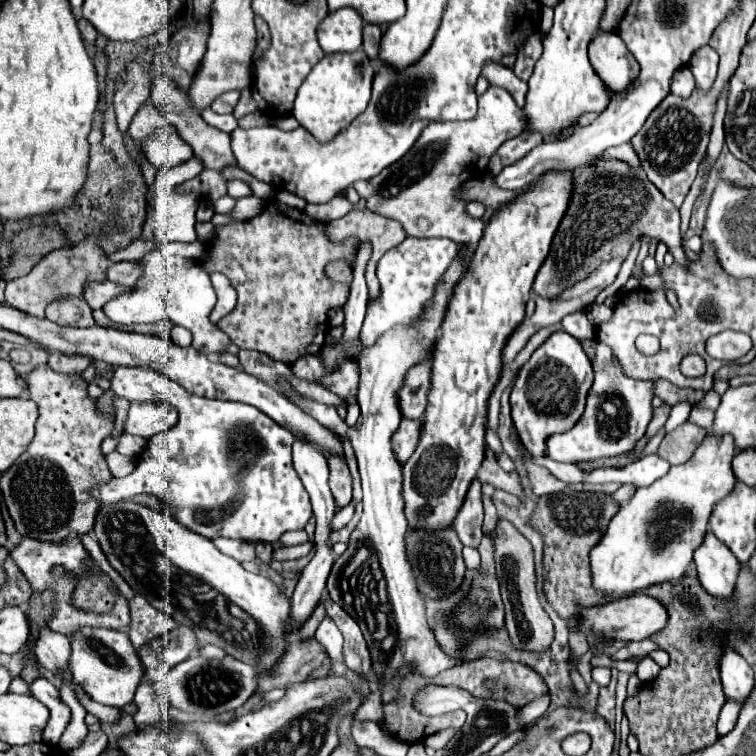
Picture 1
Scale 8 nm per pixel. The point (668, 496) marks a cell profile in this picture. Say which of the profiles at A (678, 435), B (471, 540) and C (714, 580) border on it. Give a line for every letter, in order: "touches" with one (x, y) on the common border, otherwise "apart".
A: touches (692, 452)
B: apart
C: touches (699, 545)

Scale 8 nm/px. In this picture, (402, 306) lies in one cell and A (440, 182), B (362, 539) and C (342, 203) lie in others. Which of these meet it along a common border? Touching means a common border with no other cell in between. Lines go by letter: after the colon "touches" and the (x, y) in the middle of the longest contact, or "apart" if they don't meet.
A: touches (437, 236)
B: touches (395, 326)
C: apart

